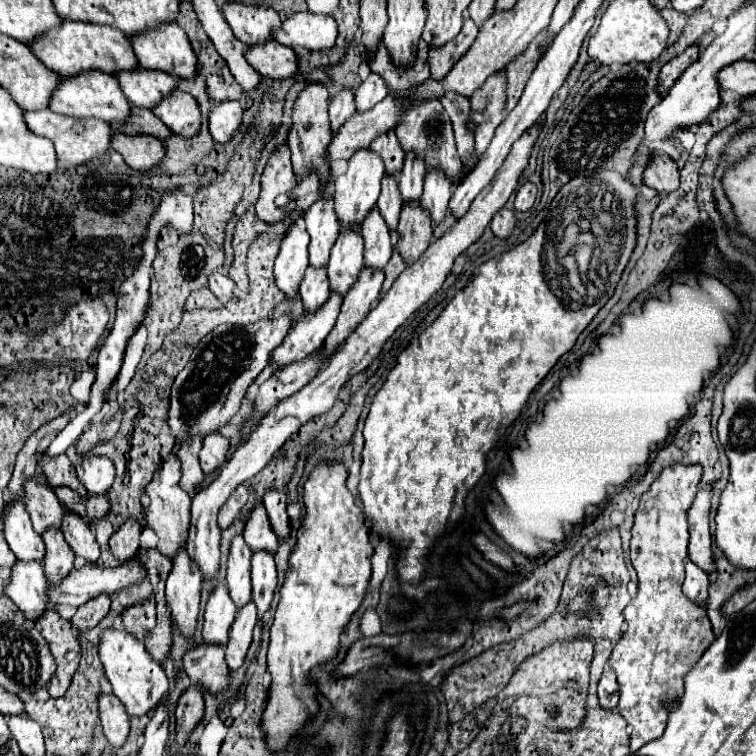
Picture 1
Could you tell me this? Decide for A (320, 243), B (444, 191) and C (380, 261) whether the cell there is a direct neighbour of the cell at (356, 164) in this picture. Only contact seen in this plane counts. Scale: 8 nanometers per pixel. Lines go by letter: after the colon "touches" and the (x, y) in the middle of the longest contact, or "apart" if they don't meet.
A: touches (336, 213)
B: apart
C: touches (366, 216)

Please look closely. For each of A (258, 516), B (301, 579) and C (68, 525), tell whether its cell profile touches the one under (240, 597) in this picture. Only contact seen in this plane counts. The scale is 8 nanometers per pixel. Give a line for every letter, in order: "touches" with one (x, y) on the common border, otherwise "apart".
A: touches (245, 542)
B: apart
C: apart

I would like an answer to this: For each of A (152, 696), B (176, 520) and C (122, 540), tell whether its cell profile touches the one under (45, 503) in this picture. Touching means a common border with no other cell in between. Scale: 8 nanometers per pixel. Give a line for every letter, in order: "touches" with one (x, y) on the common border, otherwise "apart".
A: apart
B: apart
C: apart

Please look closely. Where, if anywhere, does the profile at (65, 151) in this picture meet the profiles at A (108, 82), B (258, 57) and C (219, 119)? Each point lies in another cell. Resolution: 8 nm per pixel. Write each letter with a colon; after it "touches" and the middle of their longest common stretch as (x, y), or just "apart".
A: touches (79, 118)
B: apart
C: apart

